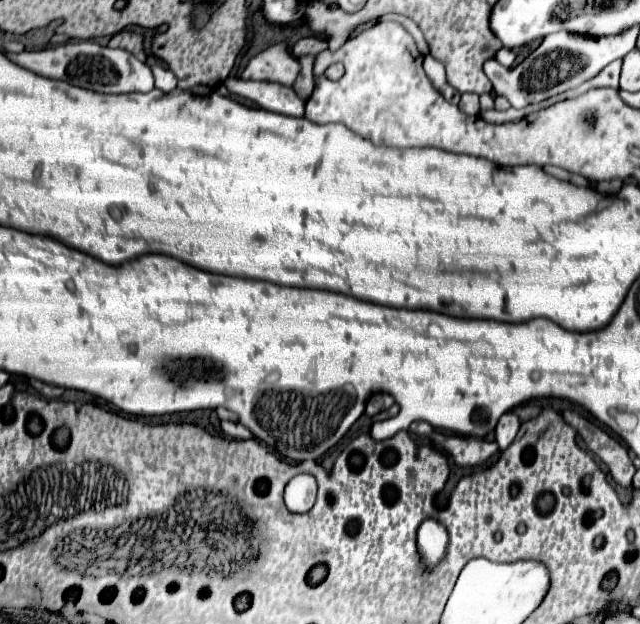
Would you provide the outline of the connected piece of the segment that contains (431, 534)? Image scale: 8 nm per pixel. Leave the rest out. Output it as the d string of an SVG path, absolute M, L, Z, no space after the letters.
M425 521L419 531L419 553L427 567L437 565L447 551L447 531L437 521Z

